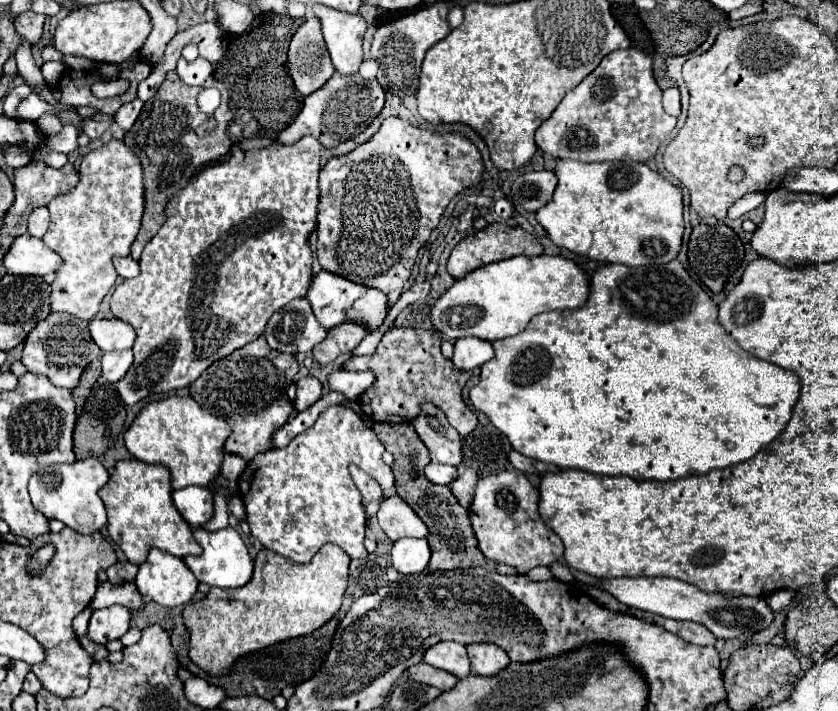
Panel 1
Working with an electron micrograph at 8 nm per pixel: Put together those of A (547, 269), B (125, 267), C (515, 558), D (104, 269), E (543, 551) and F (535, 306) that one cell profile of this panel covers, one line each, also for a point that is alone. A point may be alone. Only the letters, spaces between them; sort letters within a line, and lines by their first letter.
A F
B
C E
D

